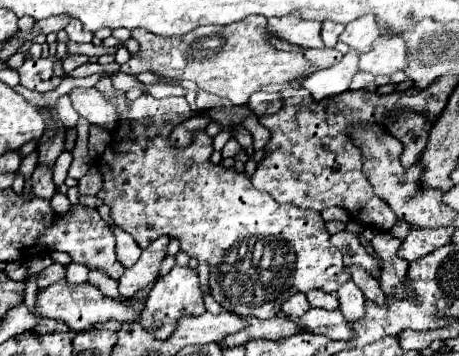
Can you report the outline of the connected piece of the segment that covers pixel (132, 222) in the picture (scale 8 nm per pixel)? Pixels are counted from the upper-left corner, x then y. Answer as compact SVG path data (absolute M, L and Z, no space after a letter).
M100 78L96 88L108 96L116 96L118 114L130 122L132 134L124 140L112 142L106 152L96 160L96 166L102 172L104 188L98 192L98 198L110 206L110 216L116 226L128 232L140 248L146 248L156 236L168 234L180 242L180 250L200 262L210 264L210 294L226 310L238 316L256 316L272 318L280 312L280 306L294 296L296 292L308 292L312 288L334 294L340 284L350 280L346 266L342 262L342 252L330 244L330 232L320 212L304 210L294 204L278 204L268 192L256 190L246 172L236 172L234 168L216 166L210 162L213 153L212 138L204 132L194 134L194 142L178 150L170 144L168 136L174 126L188 120L192 110L182 96L152 98L142 94L138 100L126 108L126 98L116 90L110 78Z

